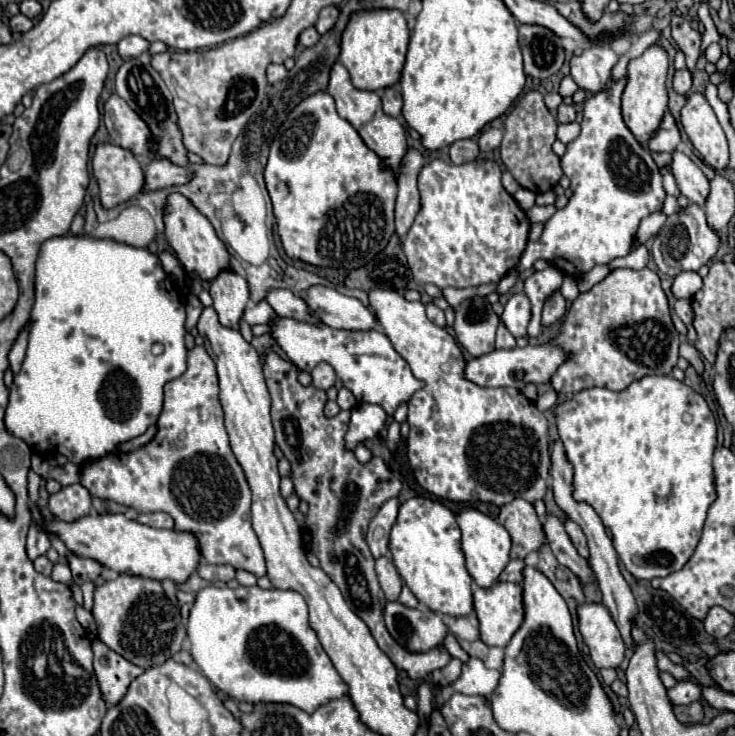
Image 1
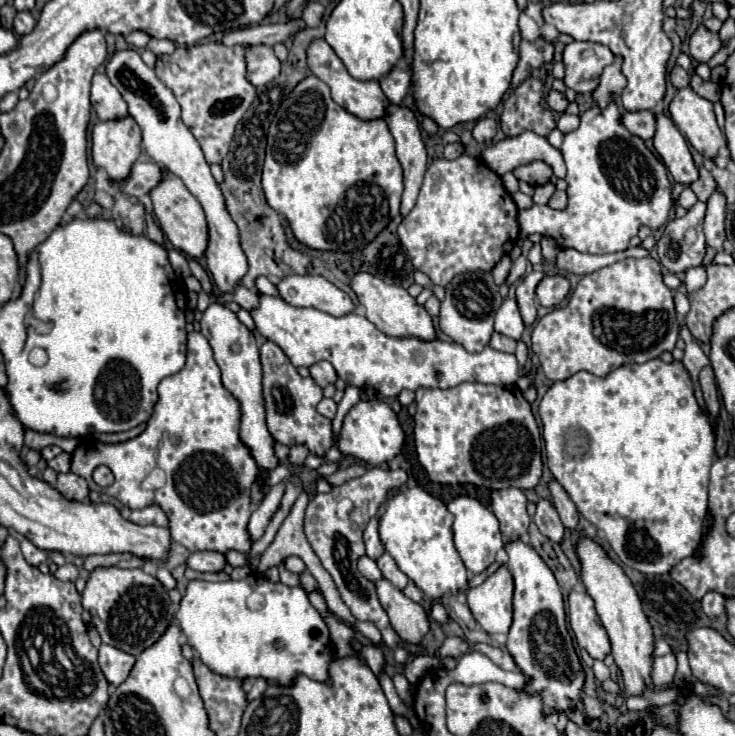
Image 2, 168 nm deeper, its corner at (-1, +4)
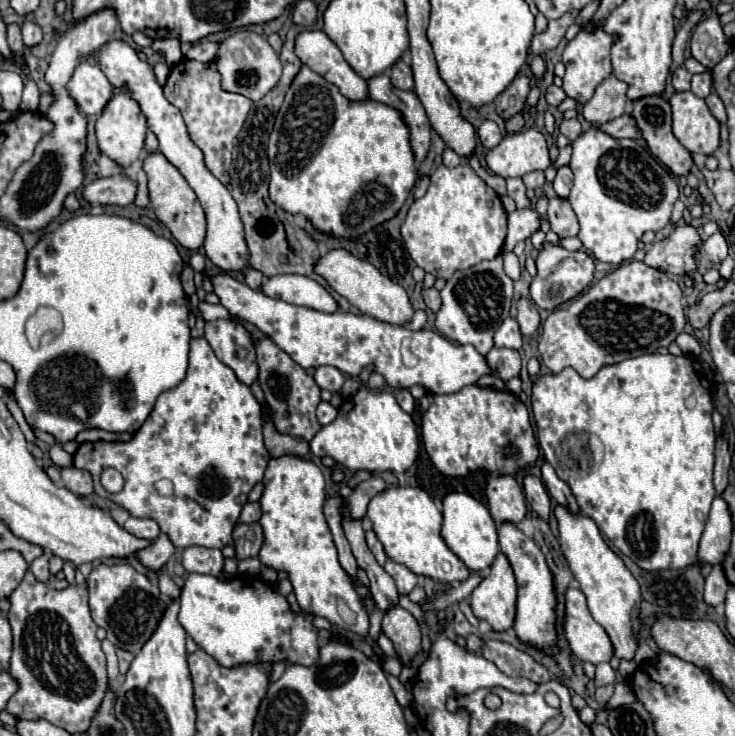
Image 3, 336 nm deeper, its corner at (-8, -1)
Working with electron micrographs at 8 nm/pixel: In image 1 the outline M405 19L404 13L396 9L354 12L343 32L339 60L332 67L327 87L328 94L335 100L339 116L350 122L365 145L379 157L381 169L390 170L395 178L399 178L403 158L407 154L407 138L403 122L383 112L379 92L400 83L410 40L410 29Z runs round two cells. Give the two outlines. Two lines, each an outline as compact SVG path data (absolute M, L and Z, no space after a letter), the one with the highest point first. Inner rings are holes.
M396 9L354 12L342 35L338 62L349 71L351 83L358 90L380 92L400 83L410 29L404 13Z
M341 62L335 63L332 67L327 92L334 98L339 116L350 122L365 145L379 157L381 169L390 170L393 177L399 178L403 158L408 150L407 138L403 122L383 112L379 92L355 88L351 83L349 71Z

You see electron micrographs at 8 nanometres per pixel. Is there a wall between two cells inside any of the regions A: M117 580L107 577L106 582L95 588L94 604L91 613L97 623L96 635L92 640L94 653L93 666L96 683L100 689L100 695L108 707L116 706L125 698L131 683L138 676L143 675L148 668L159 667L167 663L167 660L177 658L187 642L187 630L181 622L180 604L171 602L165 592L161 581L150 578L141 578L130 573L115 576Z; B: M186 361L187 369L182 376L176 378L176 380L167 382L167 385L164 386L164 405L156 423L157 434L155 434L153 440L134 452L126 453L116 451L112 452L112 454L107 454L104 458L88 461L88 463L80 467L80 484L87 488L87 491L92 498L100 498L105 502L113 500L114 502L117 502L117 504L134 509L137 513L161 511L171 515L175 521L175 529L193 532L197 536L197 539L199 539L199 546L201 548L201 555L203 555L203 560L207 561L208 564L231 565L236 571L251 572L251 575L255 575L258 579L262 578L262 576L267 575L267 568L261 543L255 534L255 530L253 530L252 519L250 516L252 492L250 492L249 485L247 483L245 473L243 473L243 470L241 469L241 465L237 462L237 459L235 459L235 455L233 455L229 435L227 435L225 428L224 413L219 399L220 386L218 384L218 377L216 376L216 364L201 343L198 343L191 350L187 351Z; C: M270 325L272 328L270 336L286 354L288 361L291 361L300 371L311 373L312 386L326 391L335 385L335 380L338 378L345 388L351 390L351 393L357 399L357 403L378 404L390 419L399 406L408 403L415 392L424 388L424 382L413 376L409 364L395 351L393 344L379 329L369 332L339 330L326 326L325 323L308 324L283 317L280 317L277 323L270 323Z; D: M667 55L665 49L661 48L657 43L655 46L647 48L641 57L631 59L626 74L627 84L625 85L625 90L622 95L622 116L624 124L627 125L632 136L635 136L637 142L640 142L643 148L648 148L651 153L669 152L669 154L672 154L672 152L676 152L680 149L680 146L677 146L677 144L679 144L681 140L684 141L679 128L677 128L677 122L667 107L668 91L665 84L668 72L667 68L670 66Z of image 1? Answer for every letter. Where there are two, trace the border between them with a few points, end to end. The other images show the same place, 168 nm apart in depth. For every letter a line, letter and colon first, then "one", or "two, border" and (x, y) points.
A: two, border (95, 638), (100, 639), (108, 647), (136, 665), (139, 665), (144, 670)
B: one
C: two, border (311, 372), (321, 361), (326, 361), (334, 369), (337, 377)
D: two, border (667, 110), (662, 116), (658, 129), (649, 140), (648, 147)

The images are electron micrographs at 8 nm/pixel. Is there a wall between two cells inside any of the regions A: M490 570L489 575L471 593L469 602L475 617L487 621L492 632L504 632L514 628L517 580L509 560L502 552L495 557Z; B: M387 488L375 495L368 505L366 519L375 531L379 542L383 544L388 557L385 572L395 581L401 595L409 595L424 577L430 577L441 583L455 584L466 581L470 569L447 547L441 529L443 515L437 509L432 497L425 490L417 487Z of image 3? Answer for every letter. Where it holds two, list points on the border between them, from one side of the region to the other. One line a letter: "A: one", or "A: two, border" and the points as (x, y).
A: one
B: two, border (388, 559), (391, 558), (404, 564), (421, 579)

